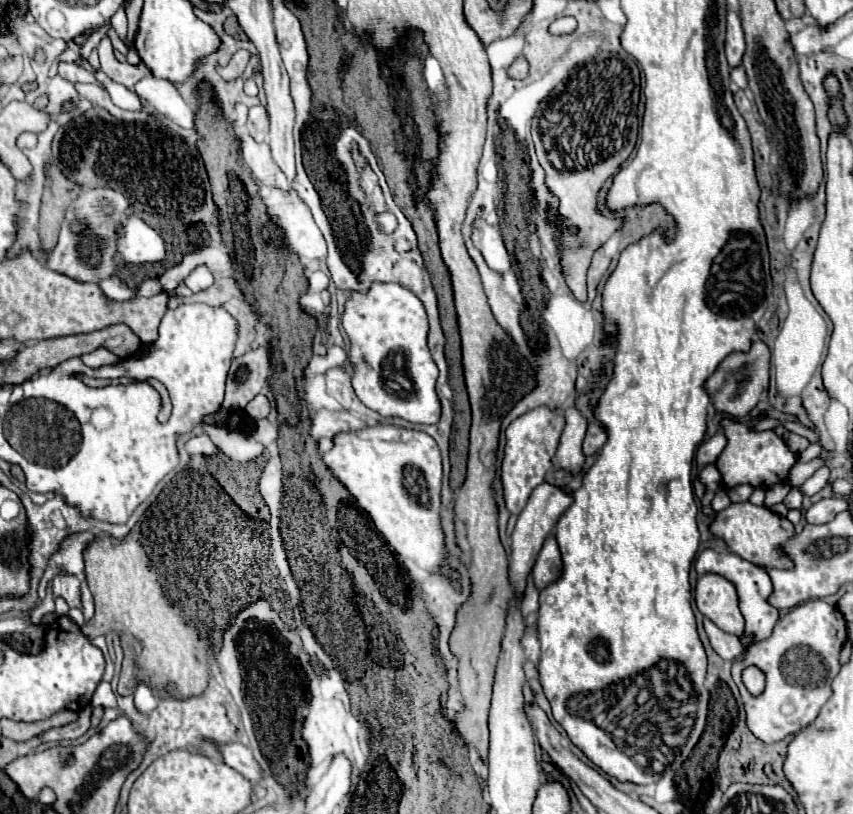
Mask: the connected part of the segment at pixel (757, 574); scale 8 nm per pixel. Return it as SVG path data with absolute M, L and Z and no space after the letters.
M703 550L699 556L697 556L697 562L695 562L695 570L699 576L703 574L721 574L725 576L727 580L731 580L735 586L737 586L737 594L741 598L741 614L745 618L745 630L741 634L741 644L743 646L751 646L759 640L765 640L771 636L773 628L775 628L775 622L779 618L779 610L775 606L769 604L769 598L773 594L773 584L771 584L771 578L769 574L753 564L753 562L747 562L743 560L741 556L733 554L733 552L715 552L715 550Z

